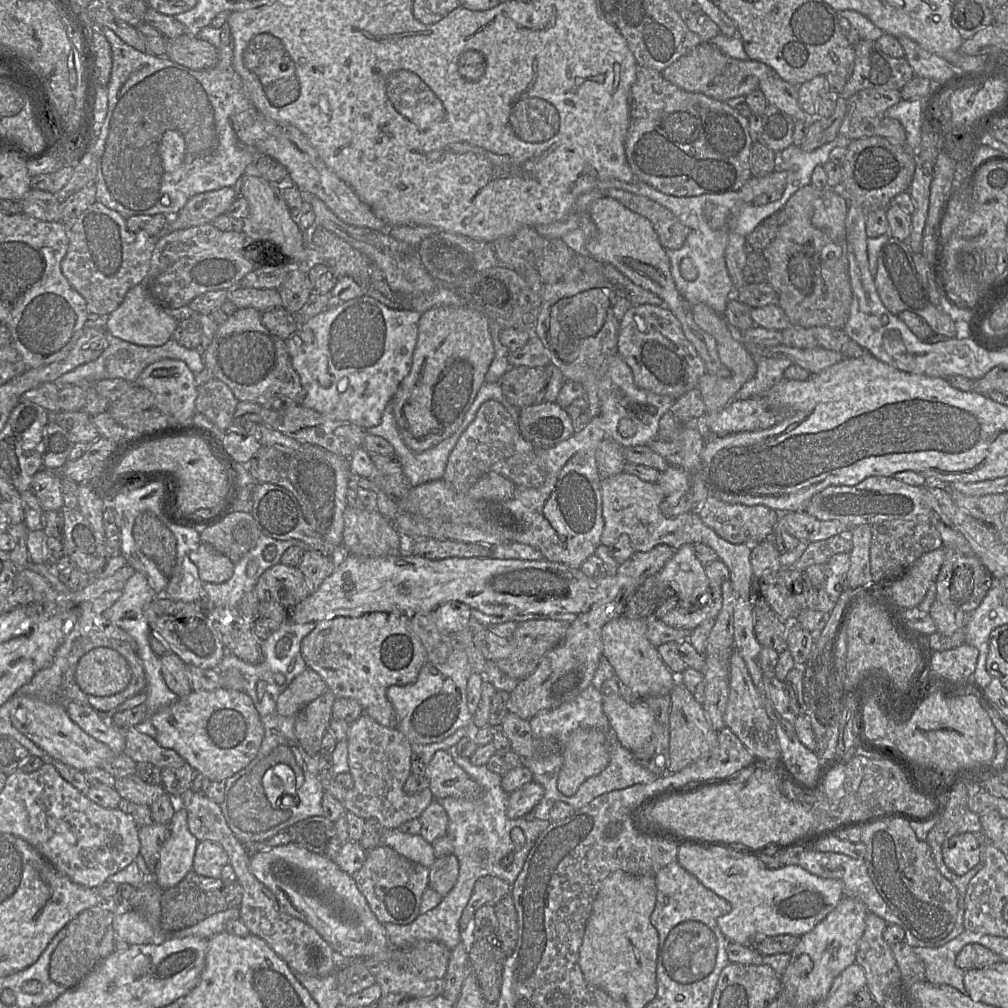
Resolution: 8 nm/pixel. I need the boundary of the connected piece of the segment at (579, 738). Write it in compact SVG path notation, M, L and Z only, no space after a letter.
M577 728L566 743L563 766L557 780L558 790L573 796L587 779L600 774L609 764L609 732Z

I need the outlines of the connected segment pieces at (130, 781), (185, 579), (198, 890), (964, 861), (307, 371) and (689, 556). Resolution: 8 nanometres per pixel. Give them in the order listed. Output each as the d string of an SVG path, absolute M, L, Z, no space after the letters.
M137 775L117 778L114 789L123 800L146 806L150 806L157 798L166 793L162 784L148 784Z
M186 555L180 572L169 580L163 596L175 601L200 603L203 599L203 584L196 565Z
M191 870L176 886L162 892L160 929L164 933L173 933L191 927L227 908L228 904L223 881L220 878L216 879L198 875Z
M956 833L941 845L945 865L962 876L981 860L981 845L975 833Z
M364 294L327 308L300 325L286 340L286 345L305 391L301 405L330 419L349 421L365 430L377 426L386 405L392 401L399 384L410 371L421 314L414 310L389 308Z
M685 544L678 548L665 566L655 574L685 603L697 603L710 589L705 565L697 559L693 545Z

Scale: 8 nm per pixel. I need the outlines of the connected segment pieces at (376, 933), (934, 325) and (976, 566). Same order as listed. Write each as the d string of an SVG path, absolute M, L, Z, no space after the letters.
M292 842L251 854L250 870L272 892L284 910L313 927L337 953L339 959L368 958L397 948L389 943L384 925L377 920L353 877L342 871L333 860Z
M890 237L883 244L878 253L874 282L879 297L889 312L898 315L903 311L911 311L922 317L934 333L946 338L956 337L956 327L951 317L940 306L936 306L930 301L922 278L912 260L912 251L907 241Z
M942 548L945 558L936 579L936 600L971 613L998 580L987 571L976 555L967 556L950 548Z

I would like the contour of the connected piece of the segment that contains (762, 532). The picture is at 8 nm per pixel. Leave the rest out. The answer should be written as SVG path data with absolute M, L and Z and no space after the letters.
M710 495L698 512L703 523L710 527L722 539L735 545L754 545L770 539L779 521L780 514L780 512L776 512L763 505L746 506L742 504L729 504Z

